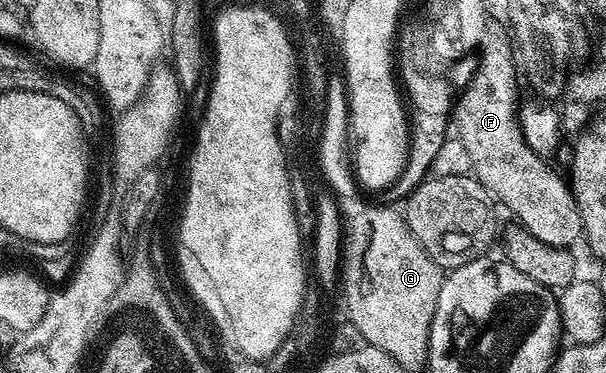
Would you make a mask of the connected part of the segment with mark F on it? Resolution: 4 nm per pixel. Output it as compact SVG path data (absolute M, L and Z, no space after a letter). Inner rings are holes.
M490 29L484 35L483 45L480 47L481 67L473 74L469 87L460 91L452 111L452 121L457 121L456 133L462 144L466 146L467 153L471 155L472 173L477 181L482 182L489 189L489 193L502 207L506 206L514 214L516 221L535 240L543 240L543 244L551 244L560 250L569 250L583 238L581 213L577 207L577 201L572 189L564 177L561 178L549 167L550 163L529 147L521 135L521 123L519 121L519 97L517 98L517 70L519 74L519 62L515 57L515 46L510 35L504 29Z

